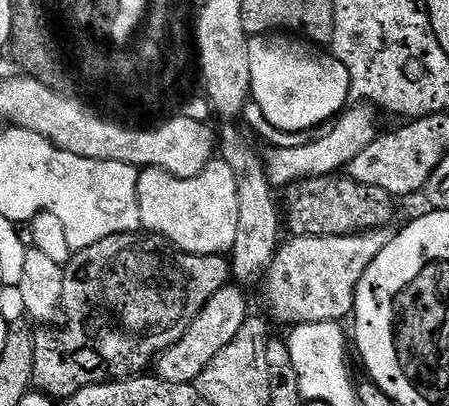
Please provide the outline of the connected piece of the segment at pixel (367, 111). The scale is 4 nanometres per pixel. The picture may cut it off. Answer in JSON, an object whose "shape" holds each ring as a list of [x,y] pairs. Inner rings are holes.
{"shape":[[[369,104],[349,105],[331,123],[330,136],[306,144],[300,148],[269,149],[263,159],[264,175],[274,188],[287,188],[303,178],[327,178],[343,171],[368,145],[374,144],[378,133],[376,127],[377,107]]]}

